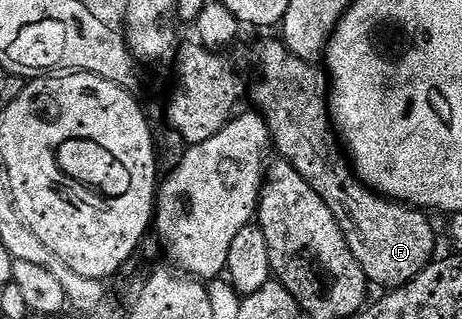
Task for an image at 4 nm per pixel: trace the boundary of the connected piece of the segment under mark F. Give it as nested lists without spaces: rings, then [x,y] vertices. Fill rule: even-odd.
[[[282,39],[263,40],[255,48],[255,77],[249,80],[249,100],[251,96],[252,102],[256,104],[252,105],[271,131],[274,151],[279,151],[278,155],[288,160],[293,170],[297,170],[297,174],[301,174],[301,178],[305,178],[305,182],[309,182],[309,186],[317,190],[321,202],[325,202],[325,206],[333,210],[333,218],[337,218],[345,234],[345,242],[349,242],[353,258],[361,262],[361,270],[365,270],[368,281],[372,285],[384,284],[384,289],[387,290],[400,288],[417,278],[417,274],[421,274],[421,270],[425,270],[436,259],[437,233],[433,230],[426,211],[400,204],[397,200],[388,200],[378,192],[371,191],[348,165],[346,168],[342,164],[344,153],[333,135],[333,121],[329,115],[329,80],[315,67],[312,61],[297,58],[297,54],[290,52]]]

